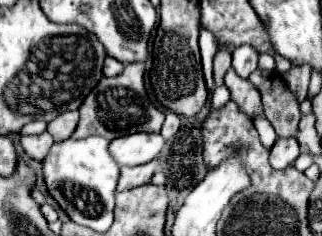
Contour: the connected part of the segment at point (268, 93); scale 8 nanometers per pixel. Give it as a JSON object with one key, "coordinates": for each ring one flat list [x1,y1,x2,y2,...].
{"coordinates":[[255,70,249,76,249,82,261,92,265,118,271,122,277,136,281,138,295,136,301,112,297,100,289,92,289,88,285,88,281,76,269,70]]}

